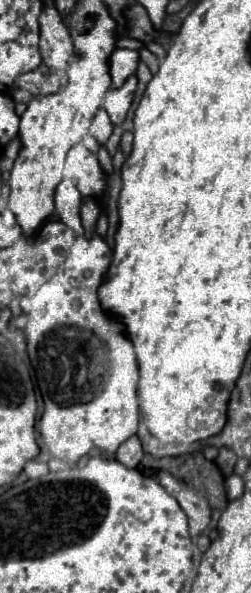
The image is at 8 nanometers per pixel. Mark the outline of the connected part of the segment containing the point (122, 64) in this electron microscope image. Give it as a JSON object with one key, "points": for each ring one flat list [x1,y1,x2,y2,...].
{"points":[[118,48,112,52,110,56,110,74,112,74,112,82,114,86,122,86,124,80,136,72,140,60,140,52,138,50,126,50,126,48]]}

